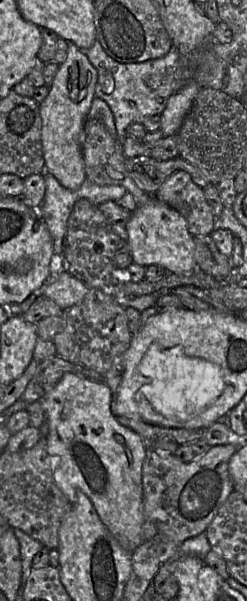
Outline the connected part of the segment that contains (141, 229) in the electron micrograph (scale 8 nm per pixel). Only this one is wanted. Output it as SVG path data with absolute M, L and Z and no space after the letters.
M153 198L145 205L139 205L126 224L127 245L133 264L144 267L157 265L169 273L186 274L198 269L194 253L194 236L189 232L187 221L176 210Z

